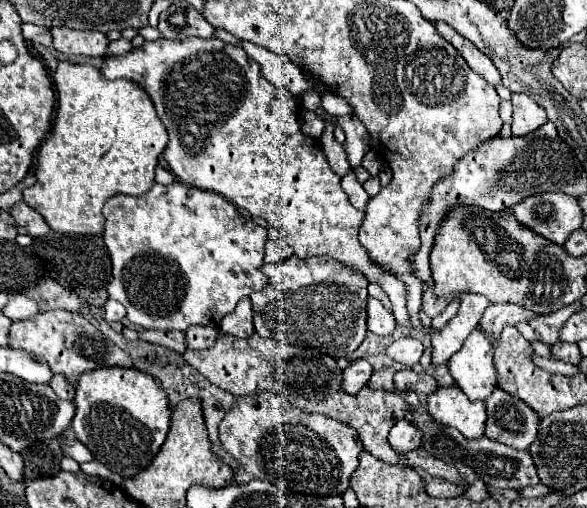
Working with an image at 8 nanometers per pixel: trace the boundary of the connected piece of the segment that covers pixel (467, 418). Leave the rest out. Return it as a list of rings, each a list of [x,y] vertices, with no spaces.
[[[437,387],[431,395],[425,395],[431,417],[437,423],[455,427],[465,439],[479,439],[485,429],[485,403],[469,401],[457,387]]]

